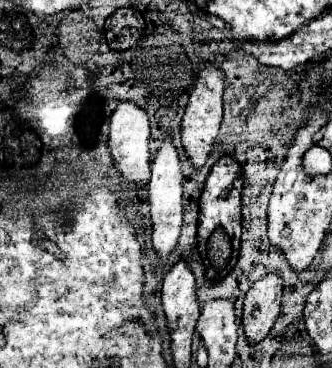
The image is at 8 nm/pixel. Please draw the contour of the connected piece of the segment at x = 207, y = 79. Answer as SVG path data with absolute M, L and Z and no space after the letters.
M215 65L203 67L203 71L197 79L195 91L189 97L183 121L181 121L181 143L183 143L185 155L191 159L195 169L201 169L205 165L207 157L213 151L215 139L219 135L219 125L221 125L221 119L223 119L221 95L223 95L223 73L221 73L221 69L217 69Z

